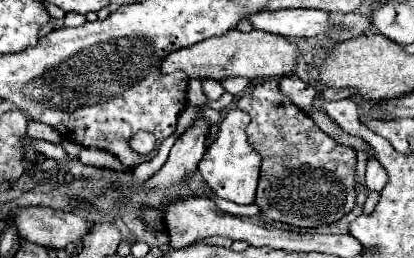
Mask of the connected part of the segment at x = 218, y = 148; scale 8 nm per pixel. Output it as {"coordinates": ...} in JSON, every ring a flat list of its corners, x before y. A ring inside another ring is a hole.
{"coordinates":[[231,108,219,126,217,140,209,146,205,158,199,162,199,172,203,180,211,186,211,190,219,198,231,200,235,204,253,204,255,188,259,180,261,158,247,142,247,134,245,134,247,124,249,124,249,114,241,112,239,108]]}

